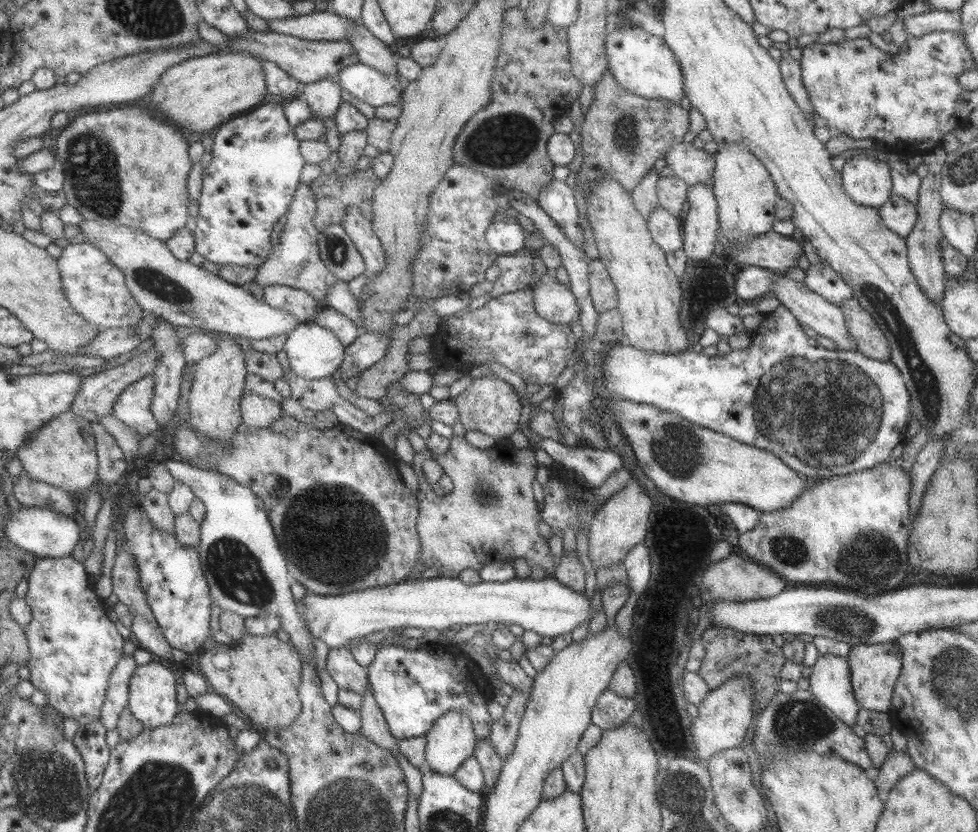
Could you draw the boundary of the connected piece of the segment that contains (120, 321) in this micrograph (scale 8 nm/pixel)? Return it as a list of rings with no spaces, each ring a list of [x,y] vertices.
[[[85,242],[69,244],[58,261],[69,302],[72,302],[76,311],[88,320],[95,330],[101,332],[113,327],[129,330],[129,327],[136,325],[145,315],[128,290],[123,271],[113,264],[105,251]]]

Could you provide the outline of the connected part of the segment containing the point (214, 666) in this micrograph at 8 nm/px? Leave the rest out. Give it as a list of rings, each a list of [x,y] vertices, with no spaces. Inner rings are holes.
[[[273,632],[267,636],[245,634],[231,644],[215,643],[205,649],[198,663],[210,691],[221,696],[237,713],[248,718],[252,728],[262,733],[272,728],[291,726],[300,713],[300,656],[291,644],[279,641]],[[221,651],[230,660],[221,660]]]

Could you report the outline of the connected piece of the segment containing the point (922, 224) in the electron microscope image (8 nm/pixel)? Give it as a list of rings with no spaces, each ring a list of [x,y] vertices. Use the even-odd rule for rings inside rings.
[[[941,146],[935,147],[922,154],[922,164],[928,166],[928,173],[920,179],[918,197],[916,200],[916,221],[909,234],[904,238],[906,242],[907,260],[911,274],[915,277],[921,290],[926,292],[930,301],[939,305],[944,289],[945,271],[941,258],[940,238],[942,232],[938,225],[941,214],[942,198],[940,197],[940,170],[946,159],[946,153]]]

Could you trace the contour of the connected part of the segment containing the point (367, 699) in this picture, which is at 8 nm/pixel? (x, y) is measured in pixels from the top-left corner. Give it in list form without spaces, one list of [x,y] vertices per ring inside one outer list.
[[[369,684],[367,689],[364,690],[361,700],[358,708],[361,715],[359,733],[371,739],[377,746],[385,748],[391,754],[395,754],[397,752],[397,740],[390,733],[381,709],[374,699],[372,690],[369,689]]]

